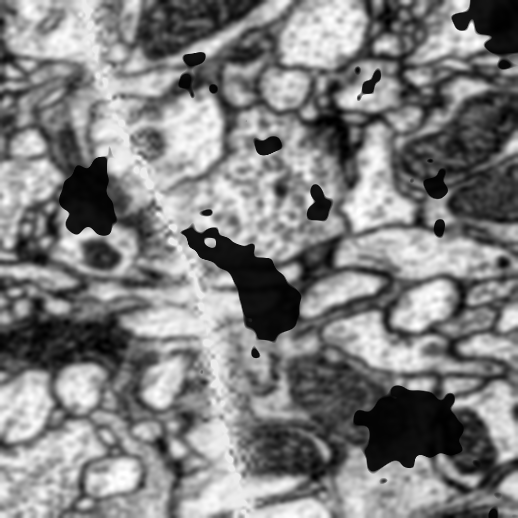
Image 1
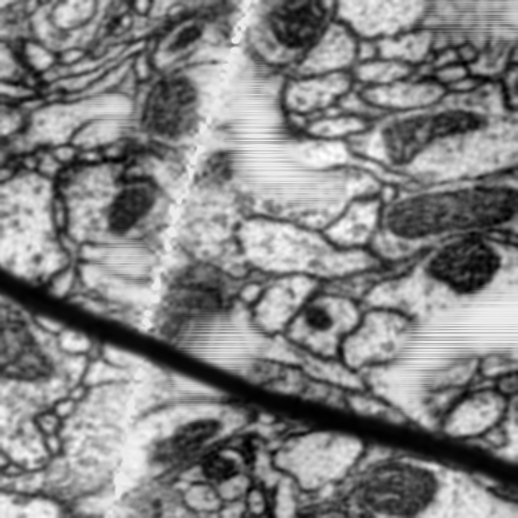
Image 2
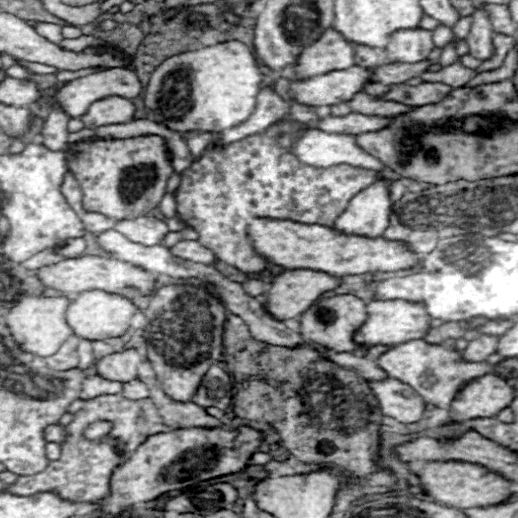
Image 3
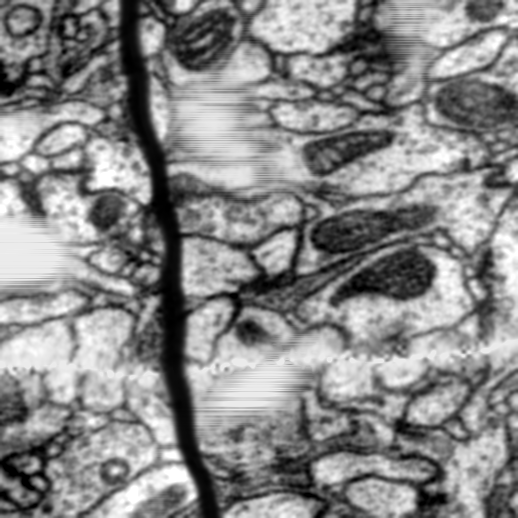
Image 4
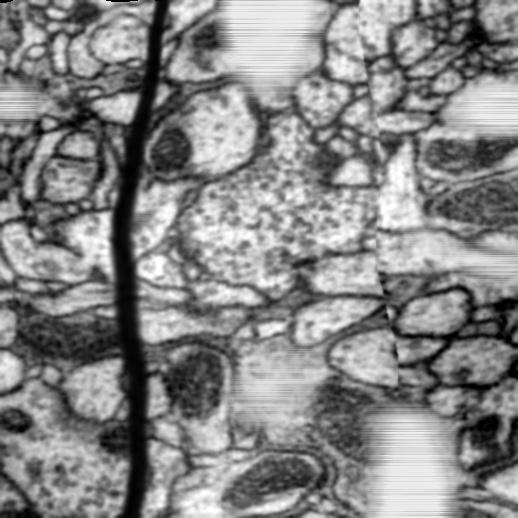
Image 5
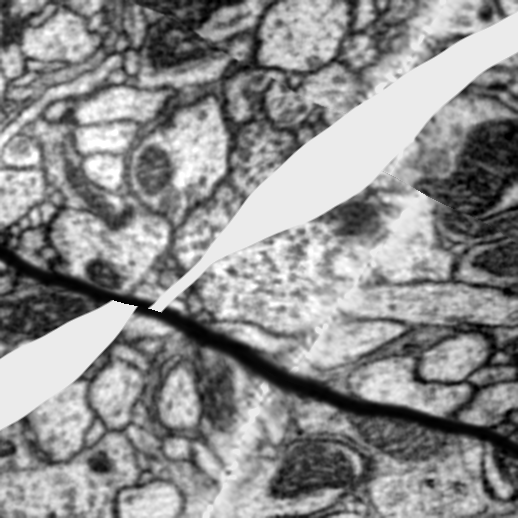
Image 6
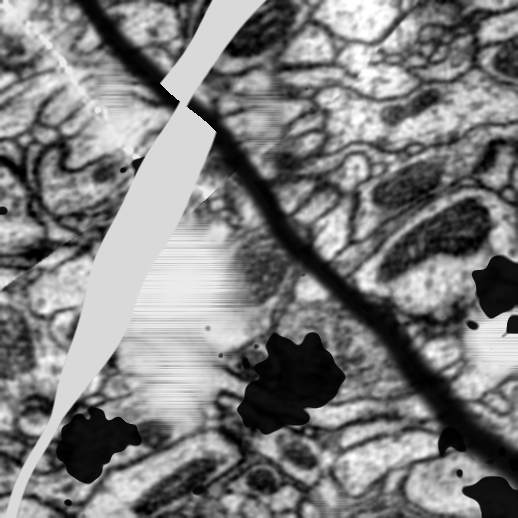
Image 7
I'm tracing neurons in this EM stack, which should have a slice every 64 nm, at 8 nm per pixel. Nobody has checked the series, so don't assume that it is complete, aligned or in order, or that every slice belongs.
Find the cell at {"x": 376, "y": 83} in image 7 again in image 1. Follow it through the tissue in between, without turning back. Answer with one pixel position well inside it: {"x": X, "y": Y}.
{"x": 418, "y": 78}

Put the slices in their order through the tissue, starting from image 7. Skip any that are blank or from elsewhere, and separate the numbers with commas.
7, 4, 2, 3, 5, 6, 1

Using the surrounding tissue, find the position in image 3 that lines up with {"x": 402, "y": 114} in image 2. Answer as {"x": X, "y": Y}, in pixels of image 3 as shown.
{"x": 403, "y": 114}

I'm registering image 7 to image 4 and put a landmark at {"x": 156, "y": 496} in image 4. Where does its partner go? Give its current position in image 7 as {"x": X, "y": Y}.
{"x": 207, "y": 456}

